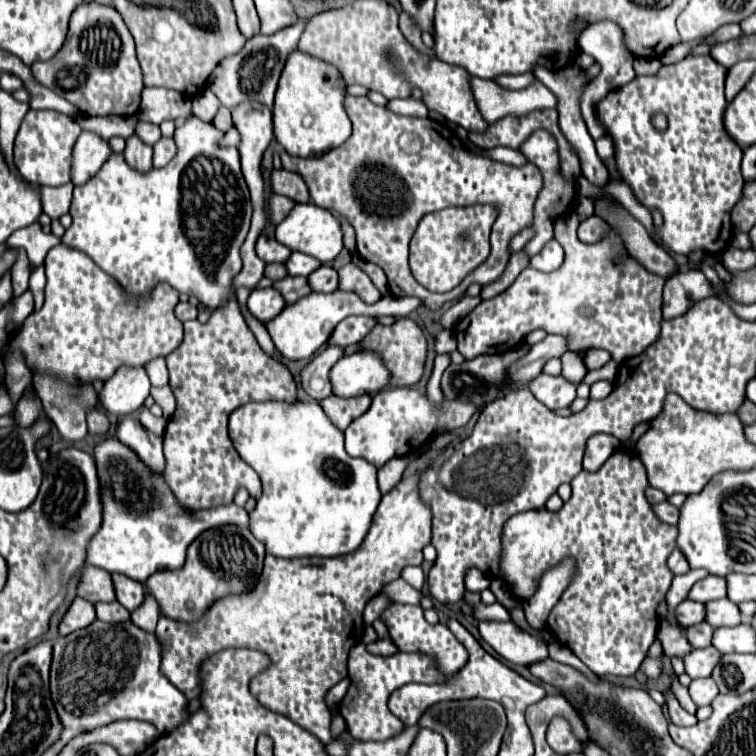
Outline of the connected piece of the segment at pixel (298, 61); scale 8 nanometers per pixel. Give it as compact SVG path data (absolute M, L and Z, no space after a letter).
M301 51L289 55L281 73L275 105L273 105L273 133L277 143L293 157L319 157L339 147L351 135L351 121L343 109L345 83L339 71Z

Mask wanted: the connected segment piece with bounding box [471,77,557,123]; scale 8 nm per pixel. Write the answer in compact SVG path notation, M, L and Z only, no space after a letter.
M471 77L471 91L487 123L495 123L503 115L525 115L529 111L557 107L555 95L537 79L526 89L507 91L493 81Z

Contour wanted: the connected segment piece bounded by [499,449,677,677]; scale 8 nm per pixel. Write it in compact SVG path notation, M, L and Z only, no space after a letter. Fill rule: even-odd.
M619 449L597 473L581 471L575 475L571 481L573 495L559 511L527 511L511 517L503 525L503 559L499 571L513 597L519 600L527 600L533 595L545 569L551 569L565 557L575 559L577 573L563 591L559 603L553 607L547 627L599 677L635 675L649 645L655 641L659 623L655 611L657 603L665 599L665 593L671 587L673 573L667 567L667 557L675 549L677 529L655 517L645 499L647 485L645 467L639 457L629 449Z

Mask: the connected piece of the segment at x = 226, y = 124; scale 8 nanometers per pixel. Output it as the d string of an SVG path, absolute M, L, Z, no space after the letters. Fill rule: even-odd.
M221 105L221 109L217 111L217 115L215 115L215 119L213 119L213 125L215 125L219 131L227 131L227 129L233 125L233 121L231 121L231 111L227 111L227 107Z

